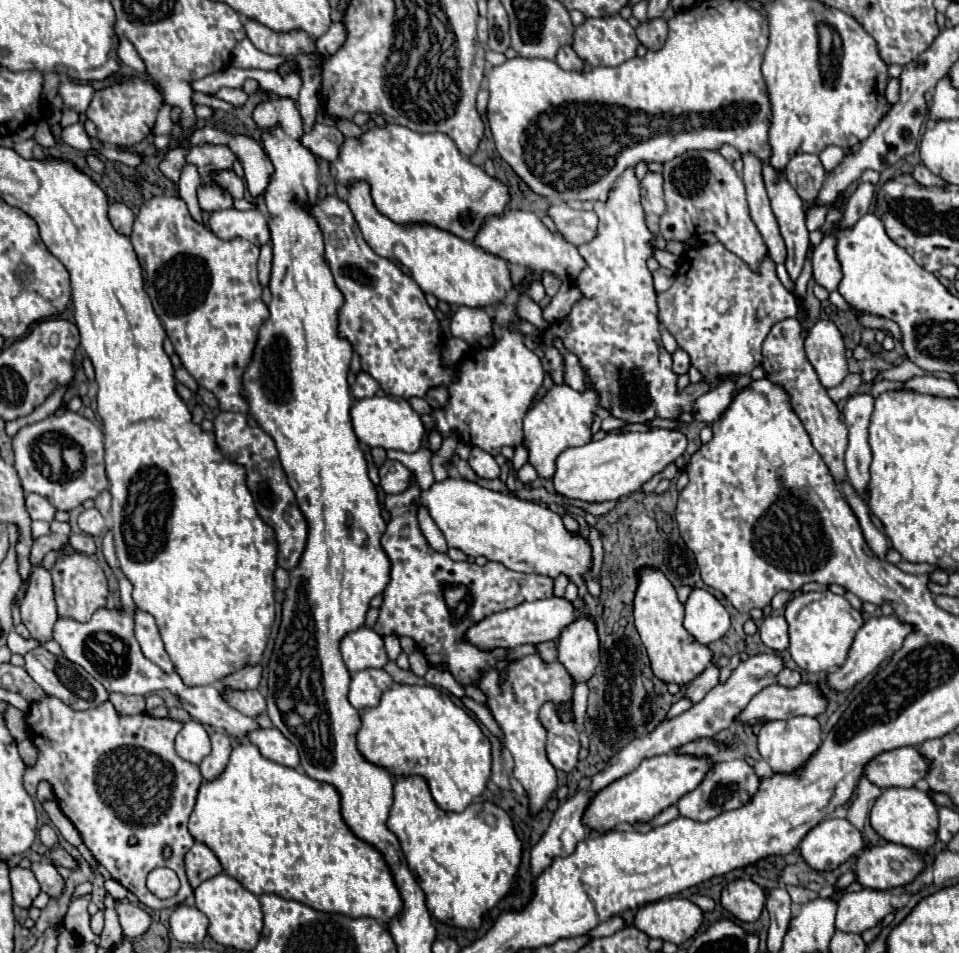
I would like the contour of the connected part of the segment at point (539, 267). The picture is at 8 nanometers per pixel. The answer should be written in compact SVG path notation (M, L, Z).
M508 209L504 213L504 217L486 219L486 223L480 229L480 233L476 235L474 243L478 247L482 247L484 251L506 259L508 263L532 269L536 273L554 273L564 283L574 281L580 275L580 271L586 267L584 259L578 253L578 247L564 241L564 237L558 231L550 233L550 229L532 211L512 211L512 209Z

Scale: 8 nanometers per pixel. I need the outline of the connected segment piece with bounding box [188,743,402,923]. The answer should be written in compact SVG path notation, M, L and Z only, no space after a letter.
M238 743L220 777L200 785L188 831L196 841L214 851L226 875L238 879L254 895L274 893L318 911L372 917L382 923L388 923L402 909L402 897L384 857L372 845L354 837L346 827L340 815L338 791L328 783L310 779L306 773L262 757L252 743Z

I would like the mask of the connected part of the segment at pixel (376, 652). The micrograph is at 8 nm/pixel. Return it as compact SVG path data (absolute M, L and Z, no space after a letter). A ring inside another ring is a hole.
M368 627L348 633L340 643L340 651L352 673L362 669L382 669L388 663L382 637Z

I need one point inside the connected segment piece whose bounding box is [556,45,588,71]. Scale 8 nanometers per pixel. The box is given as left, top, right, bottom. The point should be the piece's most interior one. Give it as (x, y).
(567, 59)

